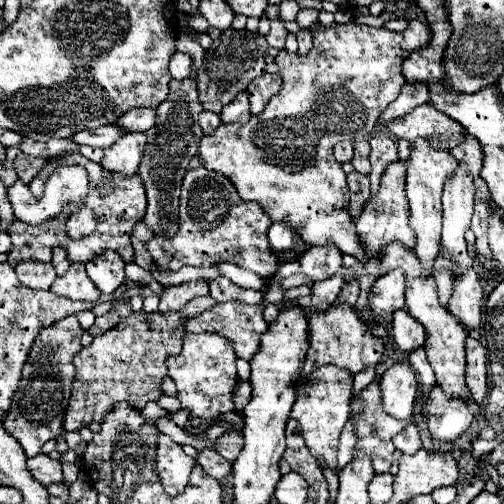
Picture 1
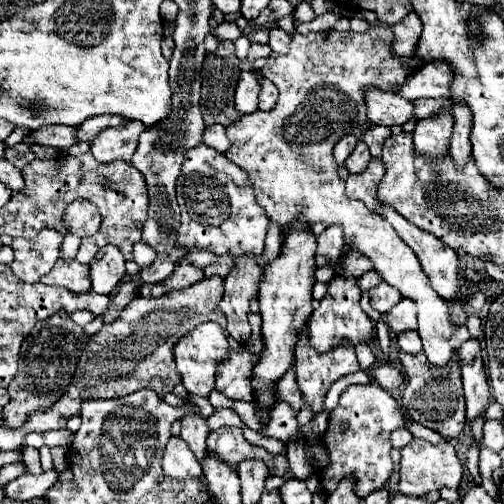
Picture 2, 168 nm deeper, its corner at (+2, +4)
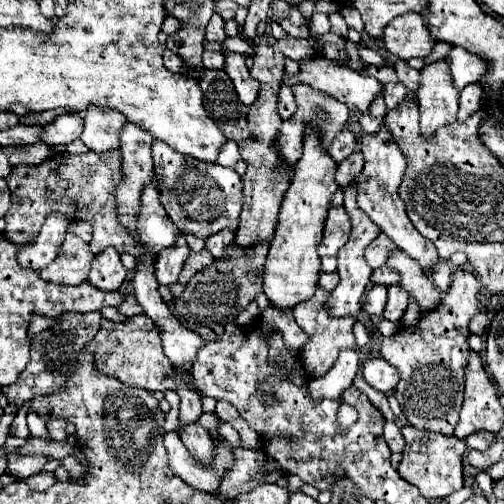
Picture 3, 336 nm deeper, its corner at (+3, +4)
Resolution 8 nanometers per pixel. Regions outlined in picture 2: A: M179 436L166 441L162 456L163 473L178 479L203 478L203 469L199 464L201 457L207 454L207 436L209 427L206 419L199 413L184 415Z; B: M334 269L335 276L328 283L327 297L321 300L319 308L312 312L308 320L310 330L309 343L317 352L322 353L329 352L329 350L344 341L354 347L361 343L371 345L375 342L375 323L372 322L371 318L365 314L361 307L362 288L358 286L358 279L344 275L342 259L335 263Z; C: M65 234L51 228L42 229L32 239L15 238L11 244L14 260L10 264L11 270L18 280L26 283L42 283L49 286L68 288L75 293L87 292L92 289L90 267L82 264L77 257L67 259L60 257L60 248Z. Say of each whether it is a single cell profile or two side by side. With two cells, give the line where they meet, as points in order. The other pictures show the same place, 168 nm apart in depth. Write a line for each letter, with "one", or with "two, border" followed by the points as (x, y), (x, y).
A: two, border (180, 436), (189, 449), (198, 461)
B: one
C: two, border (59, 256), (52, 268), (39, 279), (40, 282)

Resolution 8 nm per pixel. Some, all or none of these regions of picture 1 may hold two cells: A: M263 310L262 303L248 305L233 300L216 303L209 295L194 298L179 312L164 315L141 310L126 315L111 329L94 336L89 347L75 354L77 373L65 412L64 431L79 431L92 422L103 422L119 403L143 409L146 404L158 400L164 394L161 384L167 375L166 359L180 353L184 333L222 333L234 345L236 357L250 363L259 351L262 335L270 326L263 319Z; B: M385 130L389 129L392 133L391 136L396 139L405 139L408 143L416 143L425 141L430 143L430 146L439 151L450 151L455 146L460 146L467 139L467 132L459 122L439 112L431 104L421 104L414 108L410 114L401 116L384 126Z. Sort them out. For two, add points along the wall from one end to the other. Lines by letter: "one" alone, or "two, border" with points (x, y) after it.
A: two, border (216, 305), (212, 305), (197, 315), (189, 317), (183, 323), (184, 332)
B: one

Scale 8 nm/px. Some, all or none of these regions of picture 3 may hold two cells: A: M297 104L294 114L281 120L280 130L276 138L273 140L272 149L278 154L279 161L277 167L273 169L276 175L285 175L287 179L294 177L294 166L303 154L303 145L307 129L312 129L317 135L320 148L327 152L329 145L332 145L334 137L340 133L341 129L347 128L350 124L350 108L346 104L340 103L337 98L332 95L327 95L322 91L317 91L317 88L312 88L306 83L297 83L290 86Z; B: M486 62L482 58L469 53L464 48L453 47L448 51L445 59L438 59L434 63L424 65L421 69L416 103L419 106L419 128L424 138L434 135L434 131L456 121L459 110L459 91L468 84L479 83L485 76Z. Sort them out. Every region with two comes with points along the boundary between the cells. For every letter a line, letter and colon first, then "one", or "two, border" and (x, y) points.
A: one
B: two, border (445, 59), (444, 62), (448, 67), (452, 84), (459, 90)

